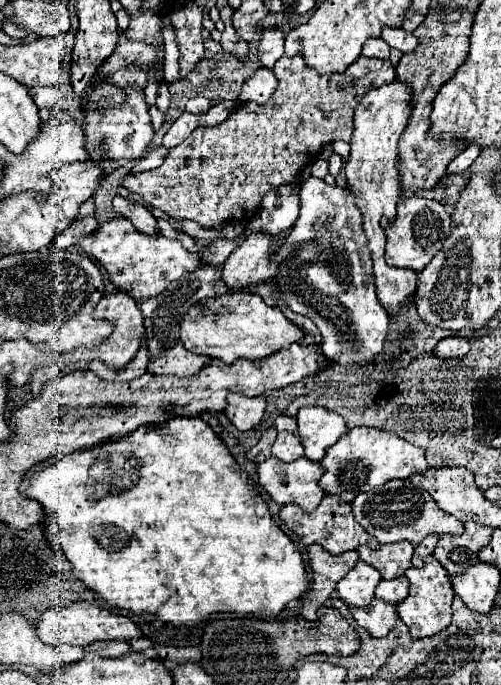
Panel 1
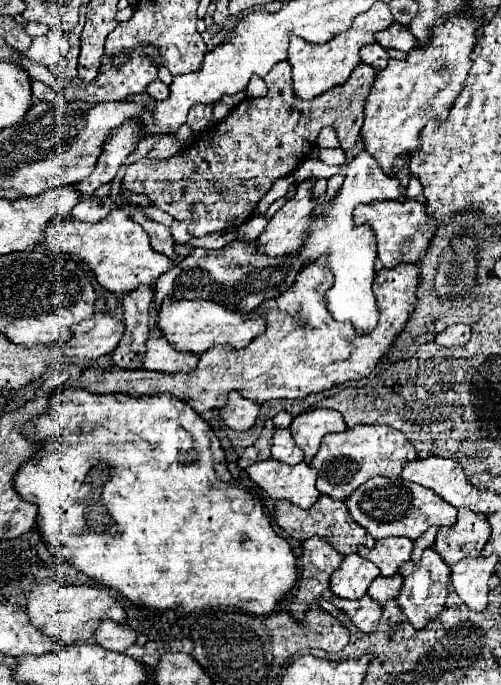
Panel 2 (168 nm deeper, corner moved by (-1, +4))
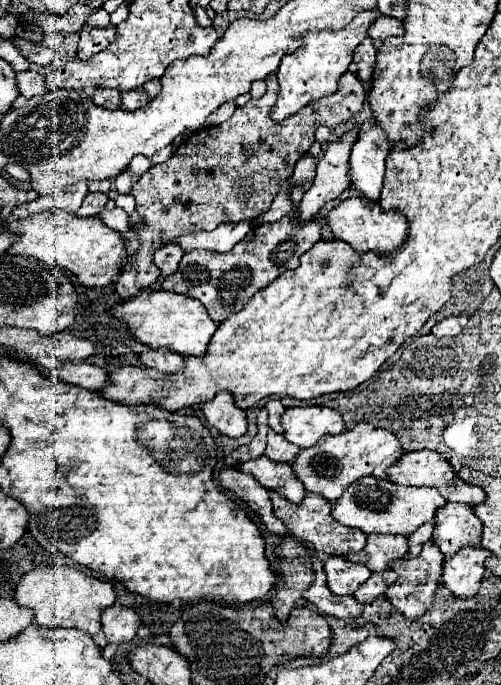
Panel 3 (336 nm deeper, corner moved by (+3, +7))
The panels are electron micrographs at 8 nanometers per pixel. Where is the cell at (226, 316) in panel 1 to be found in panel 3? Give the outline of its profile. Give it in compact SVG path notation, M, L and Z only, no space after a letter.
M165 290L141 292L135 298L125 300L119 306L107 308L107 314L119 318L133 340L151 346L151 348L169 348L183 356L203 356L211 336L217 330L217 324L211 322L205 306L193 298L183 298L181 294L171 294Z

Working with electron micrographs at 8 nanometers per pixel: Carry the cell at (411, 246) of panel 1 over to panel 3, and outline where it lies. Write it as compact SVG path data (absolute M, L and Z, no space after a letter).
M353 194L347 200L339 202L333 210L327 212L327 226L333 232L337 240L347 242L355 252L365 254L365 252L377 252L377 254L387 254L403 240L407 238L407 220L399 212L383 212L377 202L367 200L361 194Z

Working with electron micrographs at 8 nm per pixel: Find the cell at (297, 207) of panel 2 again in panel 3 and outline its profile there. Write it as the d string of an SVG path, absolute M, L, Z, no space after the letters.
M357 128L345 132L337 142L329 142L323 158L317 162L317 176L313 180L313 186L305 192L301 204L299 204L299 218L311 220L319 208L335 200L339 194L343 194L351 180L349 180L349 152L351 146L357 140Z

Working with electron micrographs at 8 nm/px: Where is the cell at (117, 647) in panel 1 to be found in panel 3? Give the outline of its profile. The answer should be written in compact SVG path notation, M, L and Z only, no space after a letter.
M115 602L113 606L109 606L103 612L101 624L103 624L105 638L109 642L121 644L121 642L127 642L127 640L135 638L137 628L141 626L141 618L139 618L139 614L135 610Z

